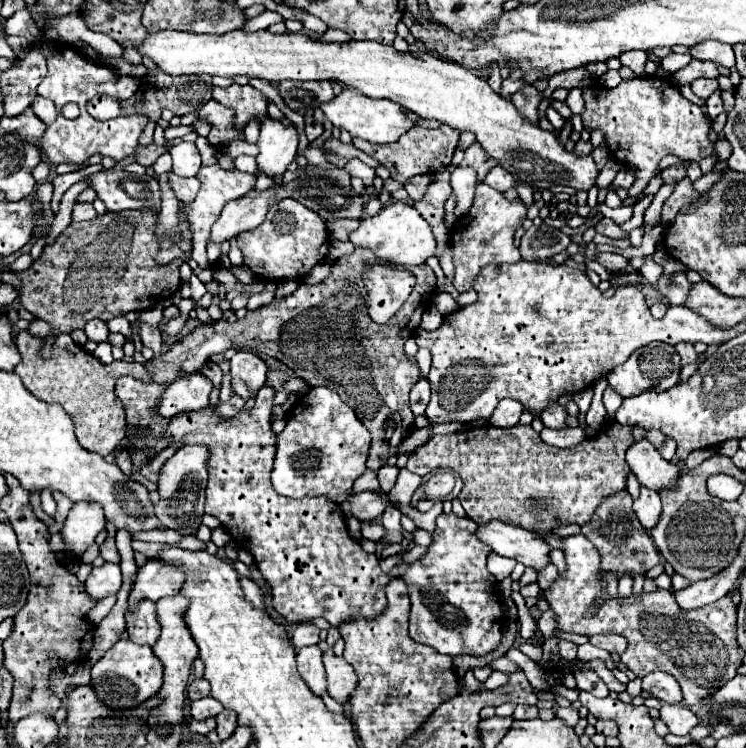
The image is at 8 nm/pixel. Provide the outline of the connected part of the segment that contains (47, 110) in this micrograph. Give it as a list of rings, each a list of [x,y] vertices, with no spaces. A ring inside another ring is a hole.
[[[35,97],[31,109],[35,111],[35,115],[37,115],[45,125],[51,125],[51,123],[57,119],[57,115],[59,115],[57,109],[55,109],[55,105],[53,105],[53,101],[49,101],[49,99],[45,99],[45,97]]]

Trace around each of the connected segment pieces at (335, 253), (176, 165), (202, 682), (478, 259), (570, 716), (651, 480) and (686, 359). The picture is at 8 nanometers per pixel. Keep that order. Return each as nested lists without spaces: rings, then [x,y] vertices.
[[[333,241],[331,245],[333,245],[333,247],[329,249],[329,255],[327,255],[331,261],[337,261],[339,257],[343,257],[343,255],[347,255],[347,253],[353,253],[353,251],[355,251],[355,245],[351,245],[349,241],[347,241],[347,243]]]
[[[181,141],[169,149],[173,157],[173,173],[179,177],[195,177],[201,169],[201,155],[195,143]]]
[[[205,677],[193,679],[193,681],[189,683],[189,687],[187,687],[187,695],[189,695],[191,701],[195,701],[195,699],[199,699],[199,697],[207,697],[207,695],[209,695],[209,681],[207,681]]]
[[[479,183],[475,189],[475,201],[471,211],[457,219],[457,225],[451,235],[451,249],[453,249],[453,265],[455,265],[455,279],[453,285],[459,293],[473,289],[475,277],[481,273],[485,265],[503,265],[503,263],[517,263],[521,261],[519,249],[513,245],[513,235],[517,227],[521,227],[527,215],[527,207],[521,199],[507,201],[503,193],[491,189],[485,183]]]
[[[567,707],[567,709],[557,709],[555,711],[555,717],[559,717],[559,719],[563,719],[569,727],[575,727],[577,725],[577,721],[579,721],[579,713],[577,713],[577,709],[571,709],[571,707]]]
[[[637,441],[627,449],[627,463],[637,475],[639,483],[649,489],[663,489],[673,485],[679,477],[679,467],[665,461],[649,441]]]
[[[677,343],[675,349],[681,355],[681,363],[697,363],[699,361],[699,355],[695,353],[691,343]]]

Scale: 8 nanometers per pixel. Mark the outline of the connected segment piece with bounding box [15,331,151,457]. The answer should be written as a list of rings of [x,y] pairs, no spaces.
[[[19,331],[15,335],[17,349],[21,353],[21,363],[15,367],[15,373],[21,377],[23,385],[41,401],[59,403],[75,423],[77,441],[87,449],[95,451],[103,457],[115,453],[121,439],[125,437],[125,411],[121,401],[115,397],[115,381],[117,377],[146,376],[146,382],[151,382],[148,371],[137,362],[113,361],[109,365],[101,363],[93,353],[85,351],[81,345],[75,345],[71,335],[63,333],[55,341],[53,357],[41,359],[41,339],[33,337],[29,331]]]

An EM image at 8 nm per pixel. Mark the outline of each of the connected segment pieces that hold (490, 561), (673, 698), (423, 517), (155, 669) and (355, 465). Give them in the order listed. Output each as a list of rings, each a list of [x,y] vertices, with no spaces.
[[[495,551],[491,553],[491,557],[487,557],[487,569],[489,569],[491,575],[495,575],[499,581],[503,581],[505,577],[511,575],[515,563],[517,563],[517,561],[511,561],[509,557],[499,557]]]
[[[653,671],[647,677],[643,677],[643,689],[651,693],[651,697],[661,699],[663,703],[681,703],[681,689],[675,677],[663,671]]]
[[[435,501],[433,503],[433,507],[427,511],[427,513],[421,513],[421,511],[417,511],[415,507],[411,507],[411,505],[407,505],[407,507],[399,507],[403,513],[407,513],[413,521],[415,521],[415,525],[419,527],[419,529],[425,529],[425,531],[429,531],[429,533],[433,533],[433,529],[435,529],[435,521],[437,521],[437,517],[443,513],[443,509],[441,509],[441,501]]]
[[[119,639],[93,667],[91,667],[91,687],[95,689],[99,701],[111,709],[133,709],[153,697],[163,683],[163,667],[153,655],[151,647],[135,645],[129,639]]]
[[[313,387],[289,413],[285,429],[277,435],[277,453],[271,473],[279,495],[301,499],[323,495],[341,503],[353,489],[353,481],[365,473],[371,437],[355,411],[329,387]]]

